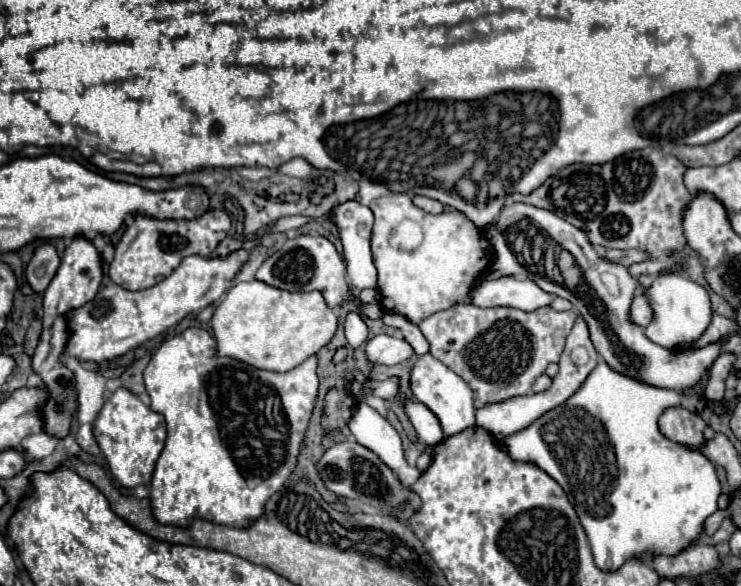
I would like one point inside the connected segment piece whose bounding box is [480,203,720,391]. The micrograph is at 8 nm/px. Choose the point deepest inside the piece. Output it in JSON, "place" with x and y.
{"place":[623,345]}

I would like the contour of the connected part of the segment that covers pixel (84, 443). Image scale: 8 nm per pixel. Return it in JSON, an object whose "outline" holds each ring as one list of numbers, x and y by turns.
{"outline":[[82,423,82,425,80,425,80,429,78,429,78,433,76,433,76,441,78,441,78,445,80,445,86,453,90,453,90,455,100,455,100,447,98,447,98,443,96,443,96,439,94,439,94,433,92,433,92,423]]}

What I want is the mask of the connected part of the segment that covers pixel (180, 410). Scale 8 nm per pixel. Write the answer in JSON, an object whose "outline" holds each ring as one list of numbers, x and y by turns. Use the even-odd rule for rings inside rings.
{"outline":[[190,327,190,329,182,331,180,335,166,339,160,345,160,349,152,355,148,367,144,369,144,385,146,385,146,391,148,391,150,401,152,401,150,407,164,415,166,431,168,431,166,445,164,445,162,453,160,453,160,457,156,461,156,469,154,469,154,477,152,477,152,485,150,485,152,487,150,499,152,499,152,509,154,509,156,521,162,523,162,525,188,525,196,515,196,517,202,517,202,519,212,521,212,523,242,527,242,525,248,525,254,517,260,517,262,509,264,509,264,503,278,489,282,489,282,485,286,483,286,479,290,477,290,473,296,467,296,457,298,457,298,451,300,451,300,443,304,439,304,431,308,427,308,419,310,419,314,399,316,399,316,393,318,393,316,357,306,359,304,363,300,363,298,367,294,367,292,371,286,371,286,373,262,371,262,369,250,367,250,365,246,365,246,363,242,363,238,359,230,359,230,357,224,357,224,361,220,361,218,353,216,353,216,339,206,329]]}

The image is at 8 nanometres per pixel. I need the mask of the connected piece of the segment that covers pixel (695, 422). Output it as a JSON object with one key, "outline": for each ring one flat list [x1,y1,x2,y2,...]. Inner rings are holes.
{"outline":[[668,407,660,417,660,431,678,443,684,443,692,449,704,445,704,427,706,421,700,413,692,413,684,407]]}

